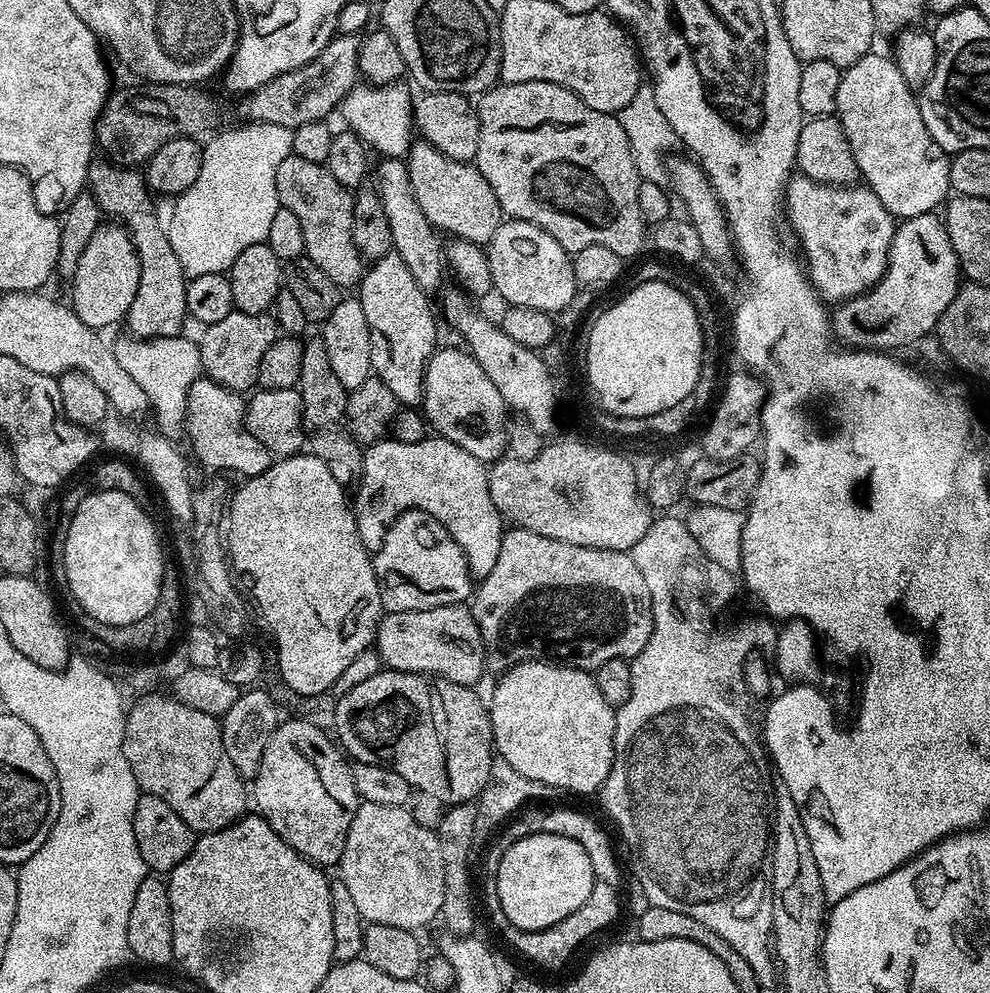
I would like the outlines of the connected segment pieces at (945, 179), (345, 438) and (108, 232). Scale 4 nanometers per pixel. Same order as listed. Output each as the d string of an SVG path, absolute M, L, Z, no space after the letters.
M888 54L876 55L866 55L841 71L834 115L846 134L846 142L850 142L863 183L893 218L909 220L918 214L936 212L949 199L950 156L930 138L930 130L926 130L926 122L922 122L917 93L906 86L906 78L902 78L902 70L898 70L895 60Z
M323 338L305 339L303 346L302 374L298 387L304 411L307 447L311 455L322 458L322 462L326 462L330 474L334 474L336 481L345 486L355 485L362 474L364 453L362 446L352 437L352 432L348 429L349 389L344 388L342 382L338 382L338 377L334 375Z
M119 222L101 223L100 228L94 230L86 250L82 250L82 258L78 258L78 266L70 278L70 307L86 326L105 330L127 317L130 302L134 302L134 294L138 294L139 281L140 259L132 245L132 235Z

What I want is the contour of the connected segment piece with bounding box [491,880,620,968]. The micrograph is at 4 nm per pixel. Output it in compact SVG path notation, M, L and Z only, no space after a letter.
M601 880L596 881L596 885L590 890L590 898L586 898L586 902L582 902L582 906L578 906L578 910L574 910L574 914L566 914L566 918L562 918L562 922L554 922L554 926L543 928L542 930L522 930L518 926L514 926L510 922L510 918L506 918L506 914L502 914L502 906L493 903L492 920L496 923L496 928L525 956L528 960L533 960L540 968L560 968L591 936L599 934L603 928L608 928L620 916L620 896L617 885L607 884Z

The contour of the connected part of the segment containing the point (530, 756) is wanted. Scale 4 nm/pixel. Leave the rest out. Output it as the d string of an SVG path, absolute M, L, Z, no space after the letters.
M523 660L503 673L490 696L492 742L499 759L504 760L518 774L526 774L534 782L564 788L568 792L596 792L604 787L614 758L616 709L602 698L595 675L583 668L565 666L559 662Z

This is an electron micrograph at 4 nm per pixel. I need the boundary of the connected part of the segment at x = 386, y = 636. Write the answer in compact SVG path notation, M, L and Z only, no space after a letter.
M464 604L381 615L374 647L381 665L394 672L422 672L476 686L486 669L486 649L478 622Z

